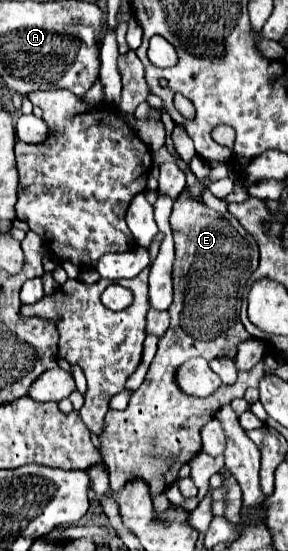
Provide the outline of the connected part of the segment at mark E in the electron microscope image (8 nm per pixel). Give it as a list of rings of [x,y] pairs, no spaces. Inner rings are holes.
[[[184,194],[174,202],[170,228],[176,248],[174,302],[168,308],[170,328],[158,342],[156,356],[140,390],[130,396],[126,410],[108,410],[104,432],[100,434],[102,458],[108,466],[112,490],[122,490],[128,480],[142,478],[152,494],[164,492],[178,476],[178,470],[202,450],[200,428],[210,422],[224,404],[242,398],[246,388],[258,388],[258,380],[266,372],[260,362],[248,372],[238,372],[236,384],[220,386],[208,398],[194,398],[180,392],[174,378],[182,362],[194,356],[206,360],[228,356],[234,360],[236,346],[248,338],[240,322],[240,306],[246,280],[258,268],[258,244],[234,216],[228,212],[218,214],[204,202]]]

